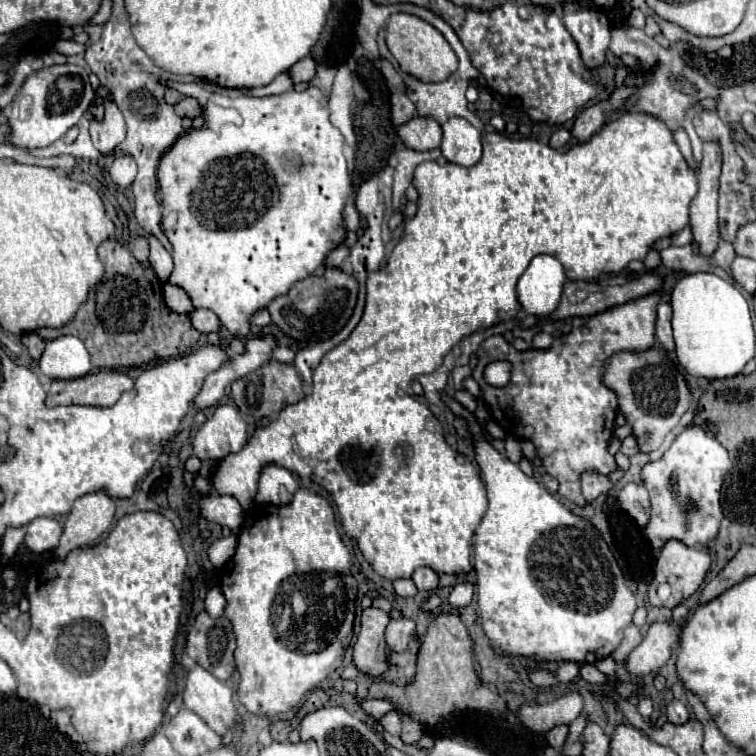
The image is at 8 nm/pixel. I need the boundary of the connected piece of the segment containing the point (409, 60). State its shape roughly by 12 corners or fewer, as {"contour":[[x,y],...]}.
{"contour":[[394,13],[386,45],[402,71],[444,81],[456,53],[420,17]]}

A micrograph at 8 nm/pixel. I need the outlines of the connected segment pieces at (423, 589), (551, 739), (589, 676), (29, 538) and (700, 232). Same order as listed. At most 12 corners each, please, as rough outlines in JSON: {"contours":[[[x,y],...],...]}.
{"contours":[[[418,567],[412,575],[420,593],[438,587],[438,575],[428,567]],[[558,725],[546,733],[548,745],[562,751],[568,725]],[[594,665],[580,669],[584,681],[600,685],[600,671]],[[52,517],[26,525],[24,545],[44,553],[58,545],[62,525]],[[704,143],[690,229],[704,255],[718,231],[720,145]]]}

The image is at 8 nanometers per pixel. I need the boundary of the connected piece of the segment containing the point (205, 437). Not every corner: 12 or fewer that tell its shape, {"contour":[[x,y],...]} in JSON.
{"contour":[[218,405],[192,447],[200,461],[220,461],[248,441],[246,421]]}

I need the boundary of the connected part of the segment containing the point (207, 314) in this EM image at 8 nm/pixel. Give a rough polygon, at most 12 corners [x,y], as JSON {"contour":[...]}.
{"contour":[[194,309],[192,325],[200,333],[220,329],[220,319],[210,309]]}

